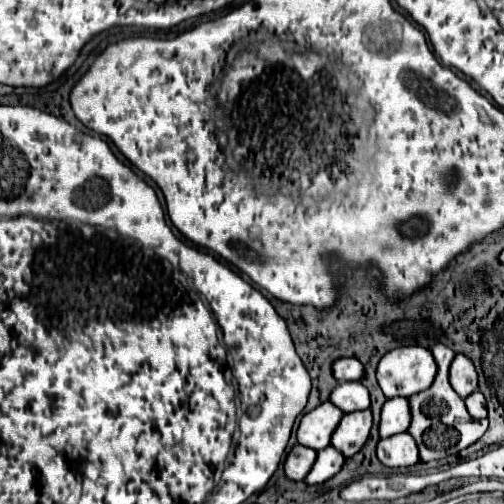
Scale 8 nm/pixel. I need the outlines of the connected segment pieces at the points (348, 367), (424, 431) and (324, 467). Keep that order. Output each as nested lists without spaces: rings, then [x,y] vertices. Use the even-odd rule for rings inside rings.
[[[342,357],[342,359],[334,361],[332,373],[338,381],[354,381],[354,379],[360,379],[364,375],[364,367],[354,357]]]
[[[436,343],[432,349],[432,355],[434,355],[436,365],[438,365],[438,375],[436,375],[434,383],[426,391],[412,395],[408,399],[410,411],[412,411],[412,423],[410,423],[408,433],[414,437],[414,441],[420,449],[422,461],[444,459],[448,455],[454,455],[456,451],[462,451],[468,445],[476,443],[488,429],[488,419],[470,417],[464,401],[458,397],[458,393],[448,383],[448,367],[454,359],[454,351],[442,343]]]
[[[326,447],[322,451],[318,451],[318,459],[312,467],[312,471],[306,477],[308,485],[320,485],[324,481],[328,481],[330,477],[334,477],[344,465],[344,455],[340,451],[336,451],[336,447]]]

